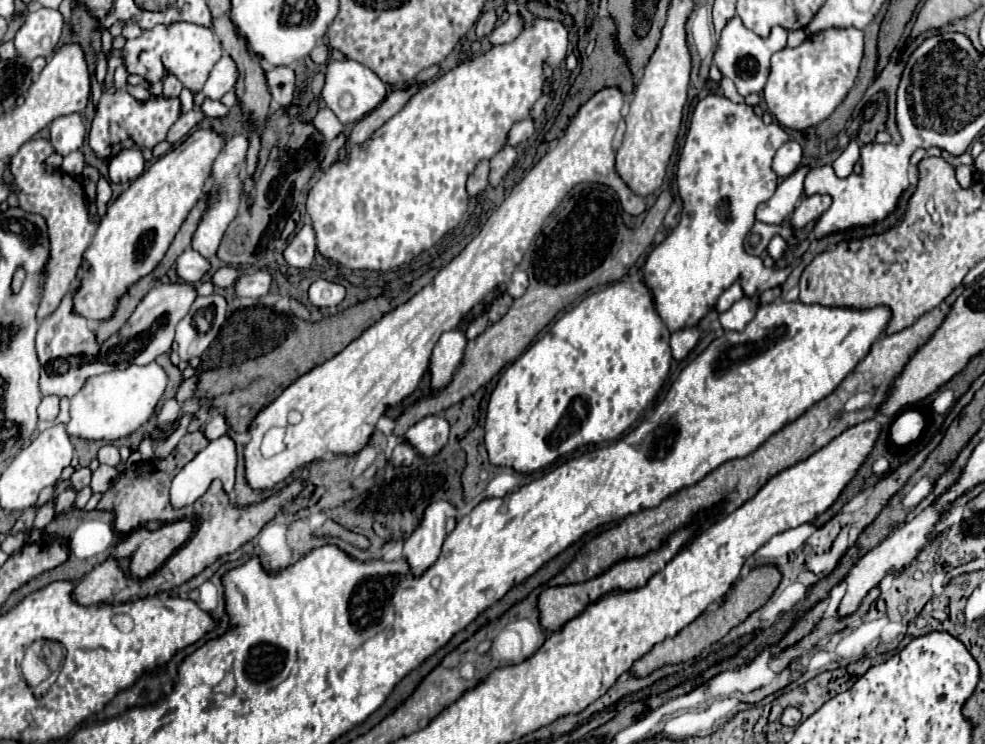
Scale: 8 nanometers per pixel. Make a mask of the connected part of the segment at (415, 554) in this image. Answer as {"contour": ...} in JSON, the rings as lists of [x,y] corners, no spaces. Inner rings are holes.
{"contour":[[[435,500],[423,510],[419,526],[403,546],[403,556],[415,574],[421,574],[421,570],[427,570],[439,558],[451,518],[455,518],[455,506],[447,500]]]}

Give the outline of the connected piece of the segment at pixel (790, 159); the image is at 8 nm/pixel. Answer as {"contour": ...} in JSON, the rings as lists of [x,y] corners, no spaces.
{"contour":[[[789,140],[777,150],[777,154],[773,158],[773,170],[781,178],[787,178],[799,168],[799,162],[801,162],[801,146],[799,146],[799,142]]]}

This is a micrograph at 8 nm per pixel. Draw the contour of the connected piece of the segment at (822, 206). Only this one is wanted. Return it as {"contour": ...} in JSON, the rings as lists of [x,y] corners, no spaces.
{"contour":[[[815,194],[809,198],[803,198],[799,202],[799,206],[795,208],[795,212],[791,214],[791,218],[787,218],[789,226],[793,230],[799,230],[803,226],[807,226],[809,222],[813,222],[817,216],[821,216],[823,212],[827,212],[827,208],[831,206],[831,198],[827,194]]]}

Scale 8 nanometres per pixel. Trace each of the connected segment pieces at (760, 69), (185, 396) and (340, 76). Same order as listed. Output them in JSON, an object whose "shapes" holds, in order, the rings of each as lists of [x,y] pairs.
{"shapes":[[[[733,16],[719,34],[719,42],[717,42],[713,62],[723,76],[727,76],[729,80],[735,82],[739,94],[747,96],[751,92],[761,92],[763,90],[763,86],[767,82],[767,76],[769,76],[769,60],[777,50],[781,50],[785,46],[787,46],[787,30],[785,28],[773,26],[771,34],[767,38],[761,38],[761,36],[745,30],[739,16]]],[[[193,374],[193,376],[187,378],[187,380],[183,380],[183,384],[179,386],[179,392],[177,392],[175,400],[177,400],[179,404],[183,404],[185,400],[191,400],[191,398],[195,396],[195,392],[197,392],[197,374]]],[[[331,60],[325,68],[325,86],[321,90],[321,96],[327,108],[331,108],[335,116],[347,126],[347,124],[359,122],[363,116],[375,110],[385,100],[387,86],[373,70],[369,70],[367,66],[355,60]]]]}

